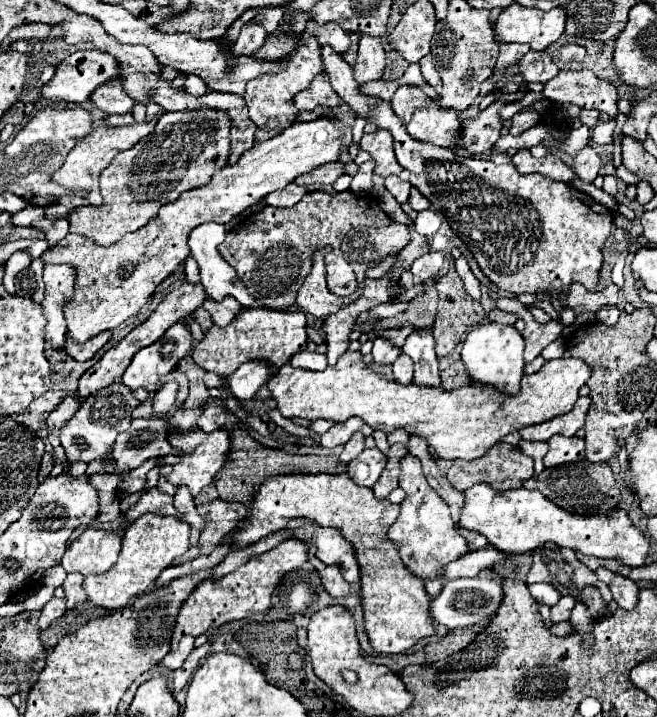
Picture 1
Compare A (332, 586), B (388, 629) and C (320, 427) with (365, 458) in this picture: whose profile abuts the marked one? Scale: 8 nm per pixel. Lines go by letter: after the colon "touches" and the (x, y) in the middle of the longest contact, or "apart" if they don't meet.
A: apart
B: touches (356, 483)
C: apart

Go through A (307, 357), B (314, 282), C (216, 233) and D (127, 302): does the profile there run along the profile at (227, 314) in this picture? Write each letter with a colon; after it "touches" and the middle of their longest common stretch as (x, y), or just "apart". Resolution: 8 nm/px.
A: apart
B: apart
C: touches (224, 297)
D: apart

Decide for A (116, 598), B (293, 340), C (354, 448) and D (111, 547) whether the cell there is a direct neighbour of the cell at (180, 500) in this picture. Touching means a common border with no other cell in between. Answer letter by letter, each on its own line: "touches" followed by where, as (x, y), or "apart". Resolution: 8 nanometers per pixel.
A: touches (186, 522)
B: apart
C: apart
D: apart

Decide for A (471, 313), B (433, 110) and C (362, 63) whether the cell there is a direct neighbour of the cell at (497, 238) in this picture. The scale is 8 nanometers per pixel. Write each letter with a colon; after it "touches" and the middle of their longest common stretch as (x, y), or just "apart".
A: apart
B: touches (426, 141)
C: touches (353, 75)

